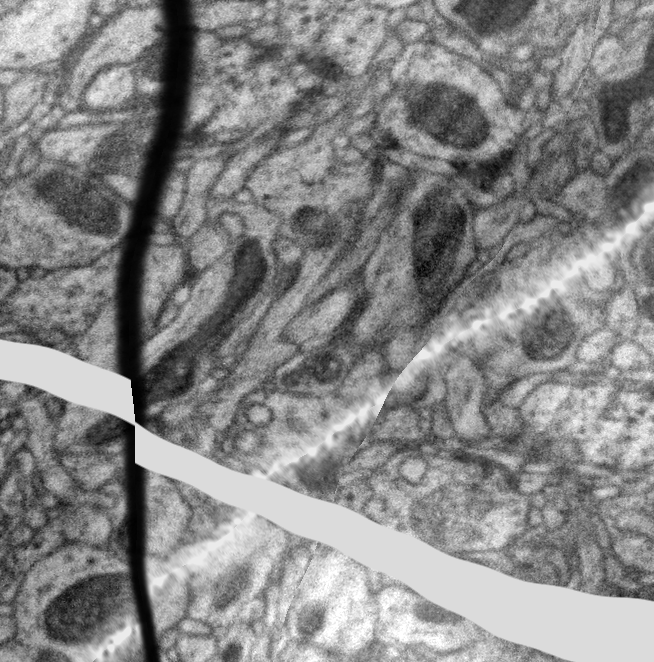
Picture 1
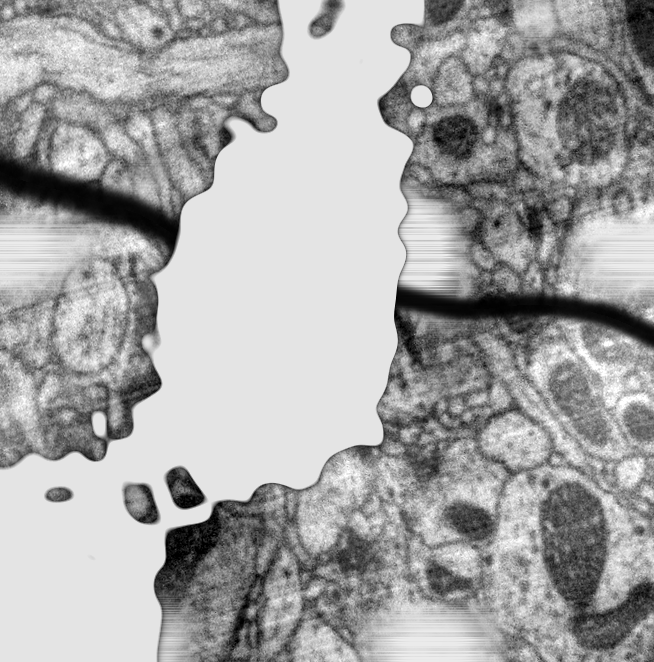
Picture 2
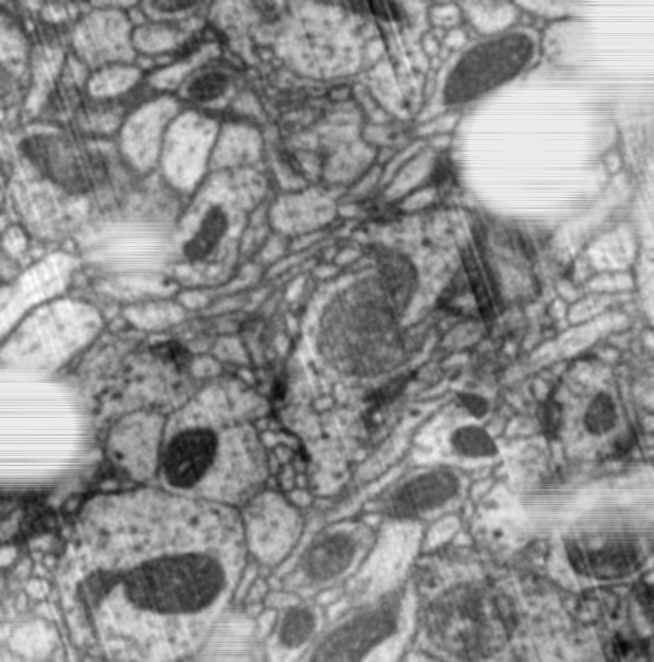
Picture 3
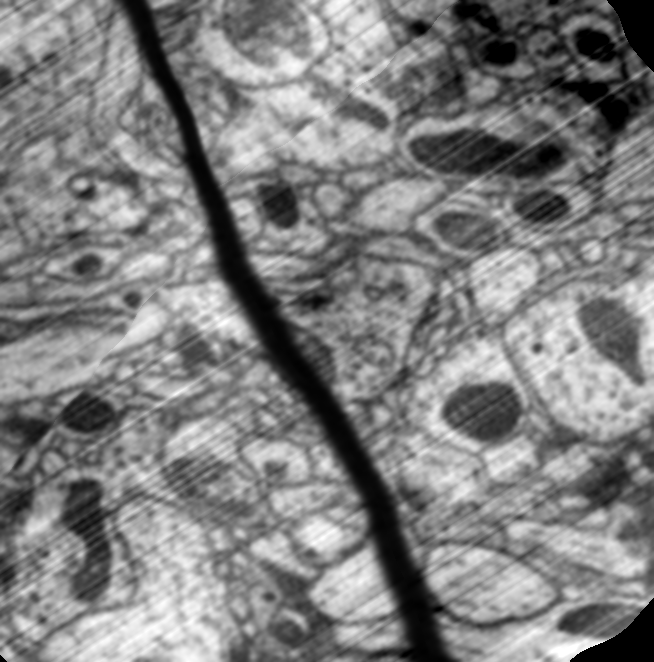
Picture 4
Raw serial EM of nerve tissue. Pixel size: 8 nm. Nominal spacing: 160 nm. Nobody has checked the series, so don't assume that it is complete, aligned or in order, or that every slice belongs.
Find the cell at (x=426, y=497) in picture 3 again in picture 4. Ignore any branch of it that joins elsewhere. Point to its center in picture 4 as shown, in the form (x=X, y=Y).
(x=334, y=200)

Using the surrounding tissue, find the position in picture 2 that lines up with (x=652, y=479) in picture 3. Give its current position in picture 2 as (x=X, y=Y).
(x=528, y=74)

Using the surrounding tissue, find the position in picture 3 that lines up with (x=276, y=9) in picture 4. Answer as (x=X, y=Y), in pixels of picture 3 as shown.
(x=616, y=563)

